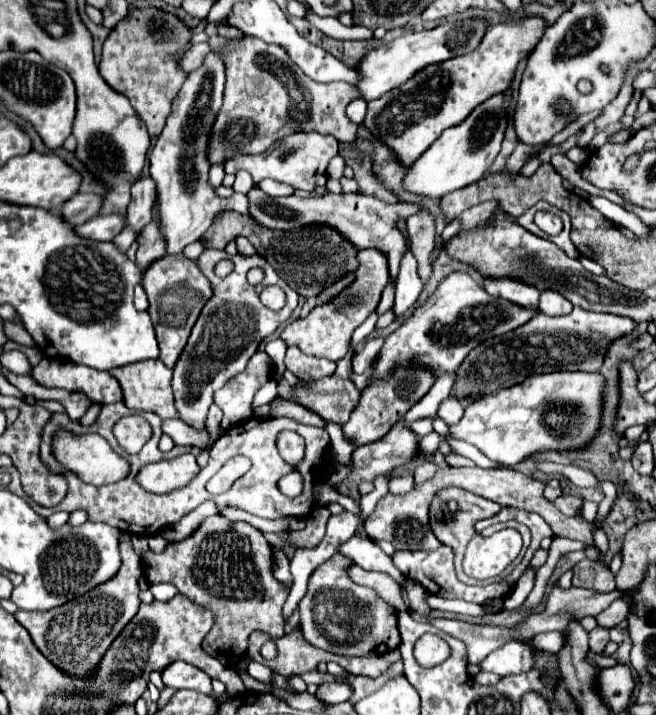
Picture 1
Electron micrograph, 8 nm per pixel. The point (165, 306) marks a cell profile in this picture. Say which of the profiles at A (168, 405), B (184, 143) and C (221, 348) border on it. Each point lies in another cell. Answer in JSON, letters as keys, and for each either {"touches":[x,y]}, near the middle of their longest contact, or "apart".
{"A":{"touches":[164,364]},"B":{"touches":[173,253]},"C":{"touches":[200,310]}}

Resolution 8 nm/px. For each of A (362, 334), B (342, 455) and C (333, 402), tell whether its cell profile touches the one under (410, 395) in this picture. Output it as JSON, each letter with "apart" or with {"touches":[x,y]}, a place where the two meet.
{"A":"apart","B":{"touches":[348,439]},"C":{"touches":[353,409]}}

